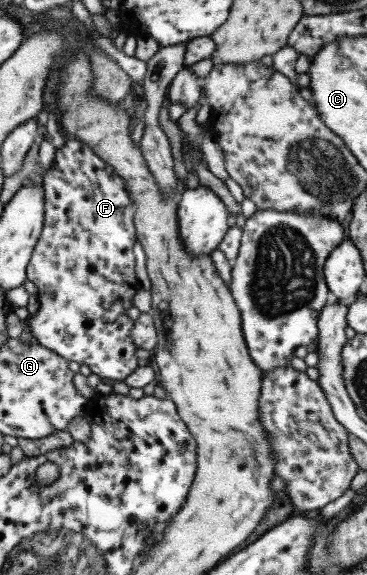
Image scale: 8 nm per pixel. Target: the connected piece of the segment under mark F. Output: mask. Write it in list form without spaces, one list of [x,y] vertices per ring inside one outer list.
[[[66,137],[64,143],[65,145],[63,145],[63,147],[56,149],[51,166],[42,173],[41,188],[43,188],[44,223],[26,267],[26,279],[34,283],[35,287],[37,287],[35,294],[38,299],[38,308],[33,315],[29,315],[23,320],[23,327],[29,327],[31,337],[35,338],[37,344],[55,352],[67,362],[73,361],[77,364],[85,365],[90,369],[90,373],[98,375],[100,378],[105,377],[113,380],[124,380],[127,375],[131,374],[131,372],[138,367],[135,356],[136,347],[135,344],[133,344],[133,340],[131,340],[131,336],[129,336],[133,322],[127,317],[127,309],[133,307],[133,295],[141,289],[141,285],[133,272],[134,258],[131,252],[136,239],[134,226],[132,225],[133,203],[131,203],[129,193],[127,189],[125,189],[125,181],[123,181],[119,175],[113,173],[113,167],[107,166],[101,159],[98,159],[94,153],[91,152],[91,149],[80,141]]]

